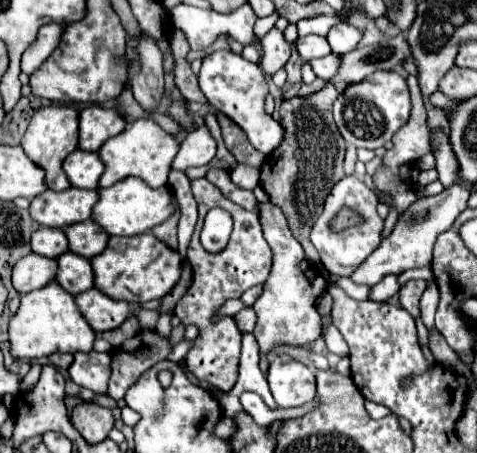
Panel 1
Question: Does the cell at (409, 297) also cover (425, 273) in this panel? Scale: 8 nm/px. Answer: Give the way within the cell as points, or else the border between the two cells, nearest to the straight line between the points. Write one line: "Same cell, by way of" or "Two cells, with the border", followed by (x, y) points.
Two cells, with the border (401, 286), (404, 286), (409, 280), (413, 279), (424, 279), (426, 281)

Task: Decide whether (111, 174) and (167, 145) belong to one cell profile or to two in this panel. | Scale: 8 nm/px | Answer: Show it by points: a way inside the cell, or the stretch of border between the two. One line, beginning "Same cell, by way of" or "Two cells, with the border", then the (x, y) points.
Same cell, by way of (136, 142)

